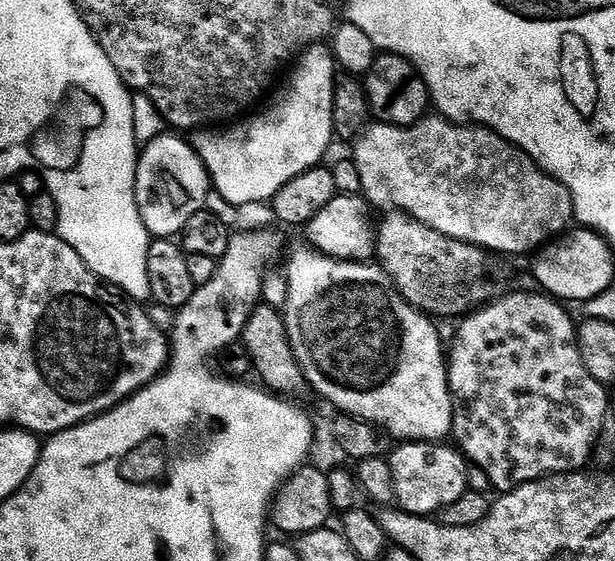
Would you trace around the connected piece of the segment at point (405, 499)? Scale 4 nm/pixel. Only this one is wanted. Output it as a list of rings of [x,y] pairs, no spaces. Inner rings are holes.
[[[404,442],[389,454],[387,461],[399,511],[432,518],[469,491],[469,465],[455,447],[447,448],[446,445],[444,442]]]

